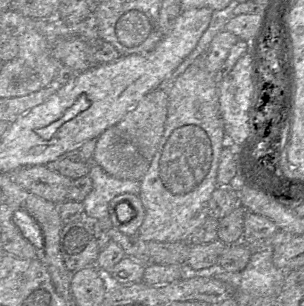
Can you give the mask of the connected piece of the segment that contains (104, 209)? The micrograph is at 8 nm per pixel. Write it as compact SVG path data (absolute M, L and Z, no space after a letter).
M91 163L88 176L92 180L92 189L82 201L84 206L84 217L90 221L99 221L101 223L109 223L109 202L117 195L123 193L132 193L139 196L140 181L138 180L122 180L107 174L100 166Z

